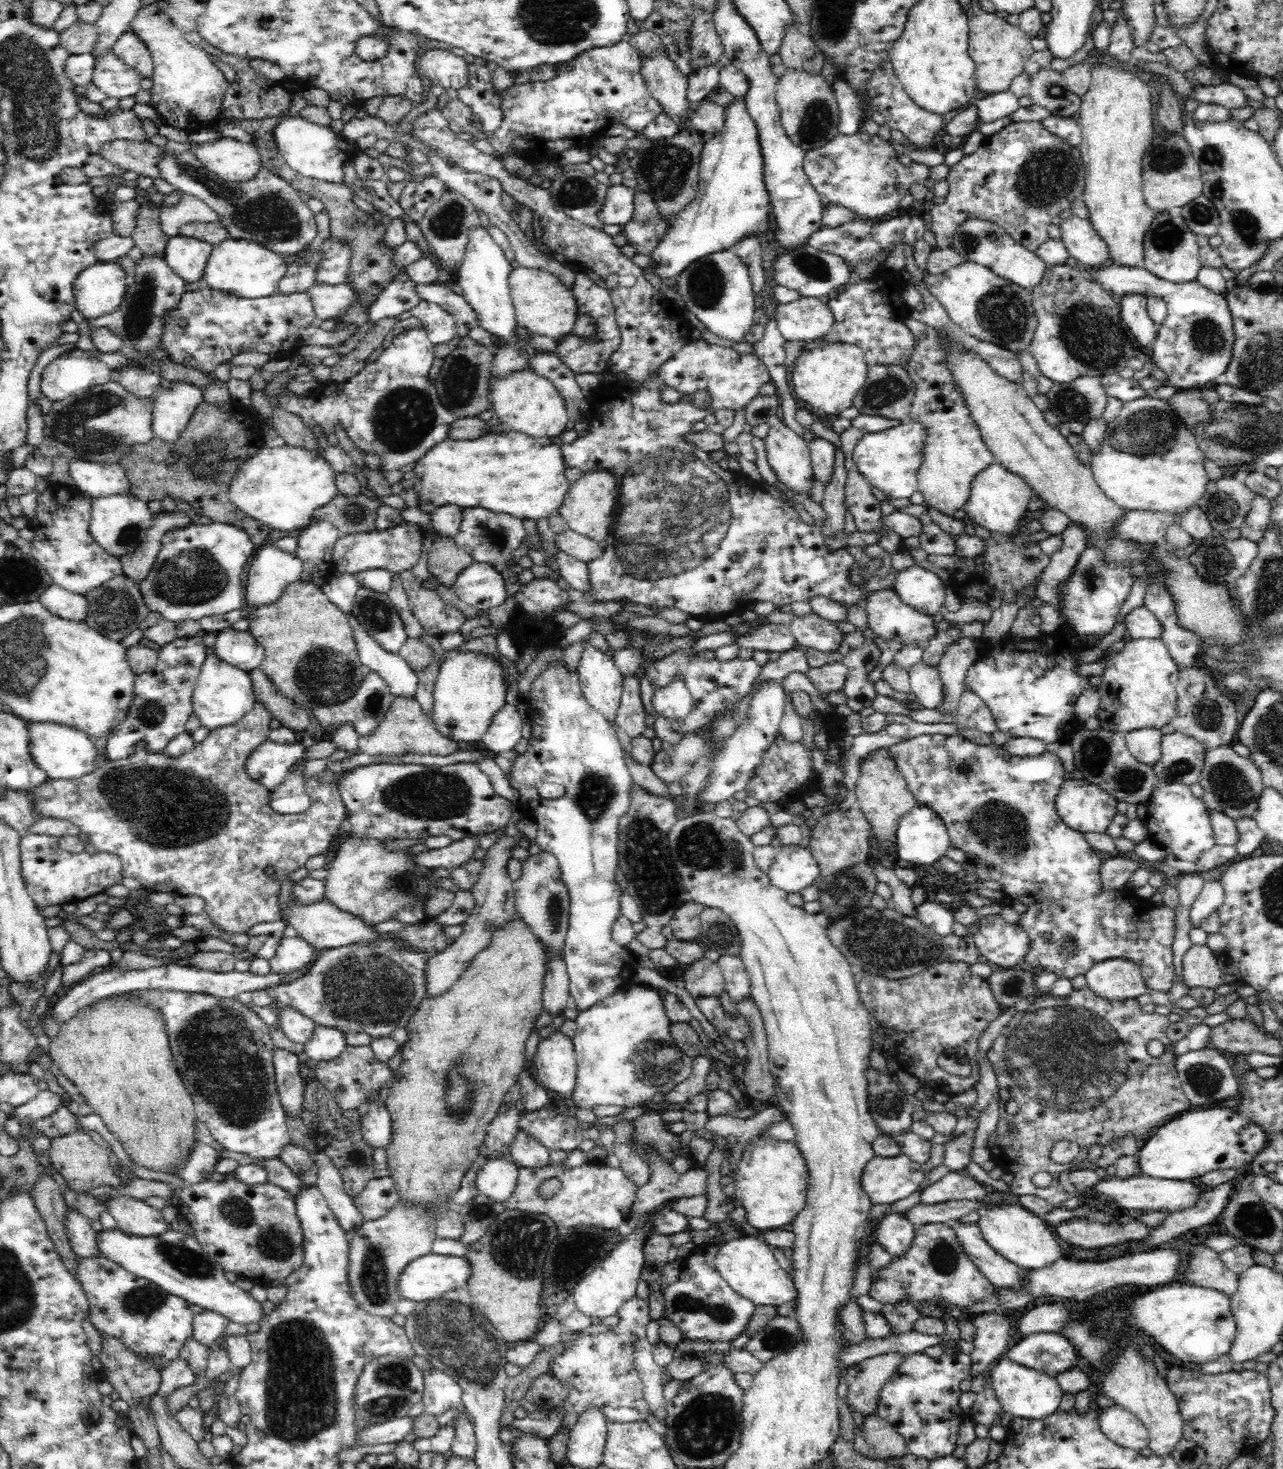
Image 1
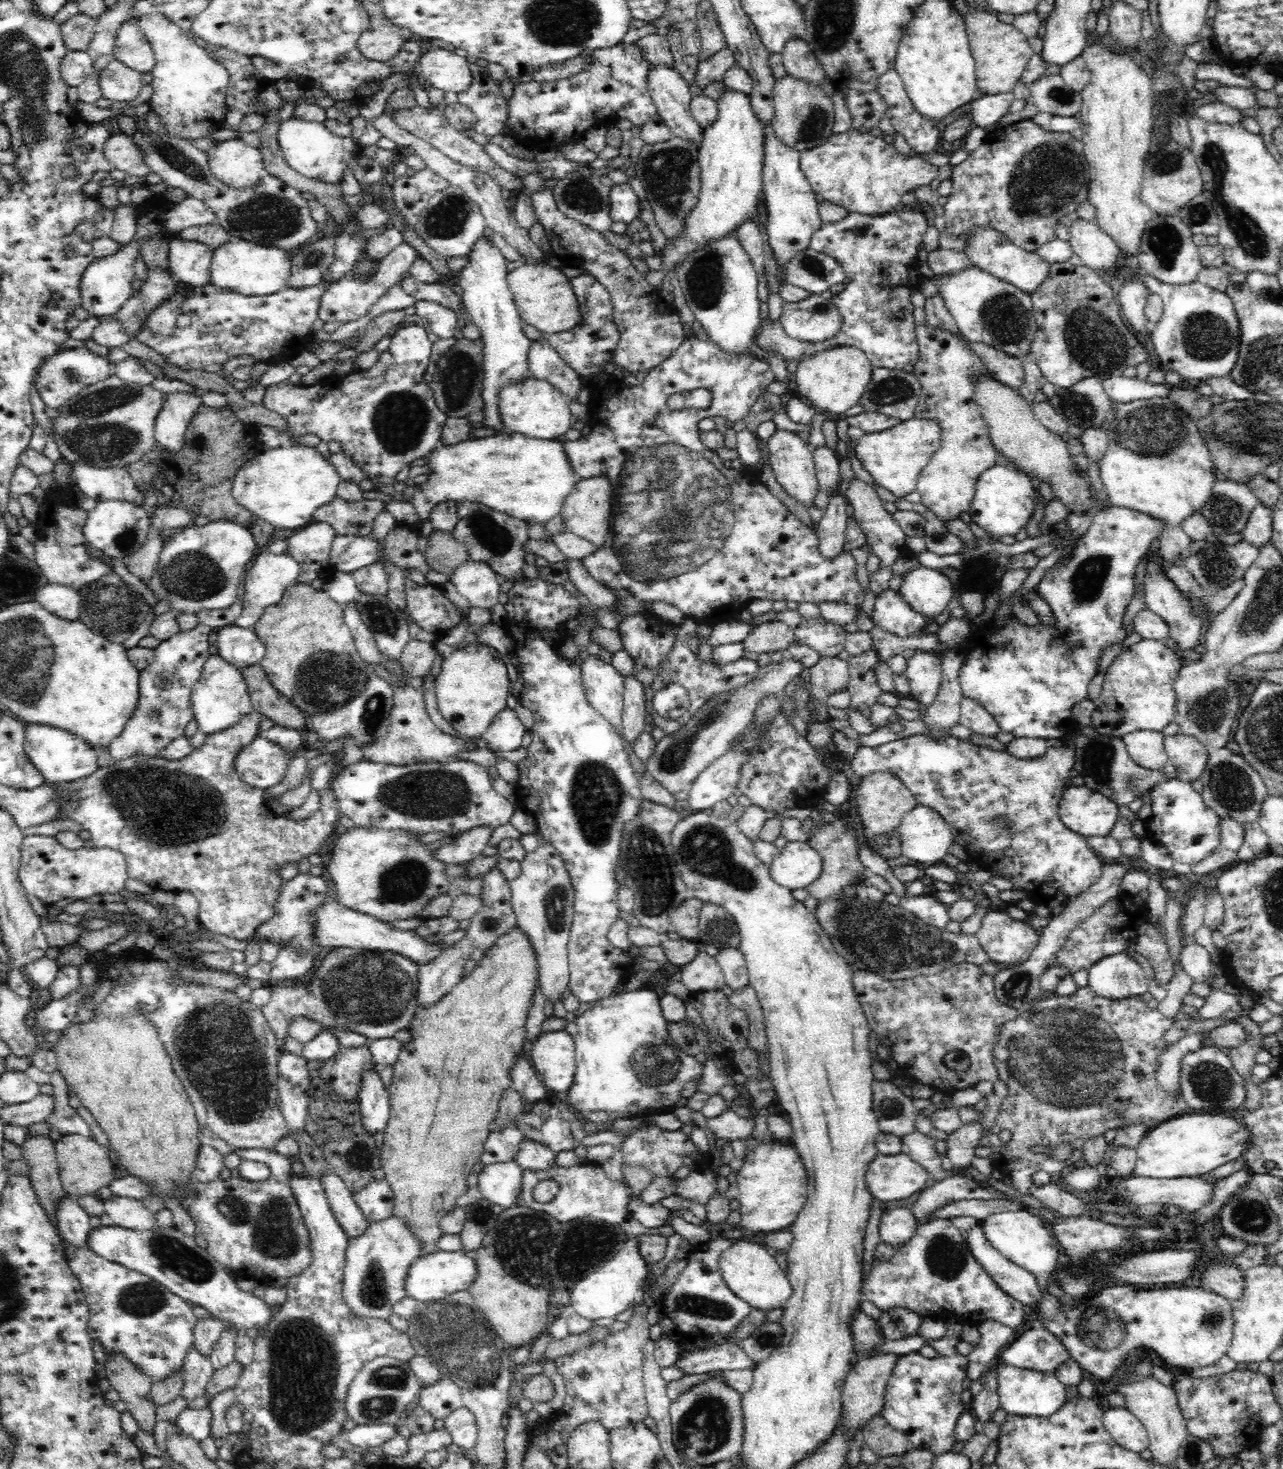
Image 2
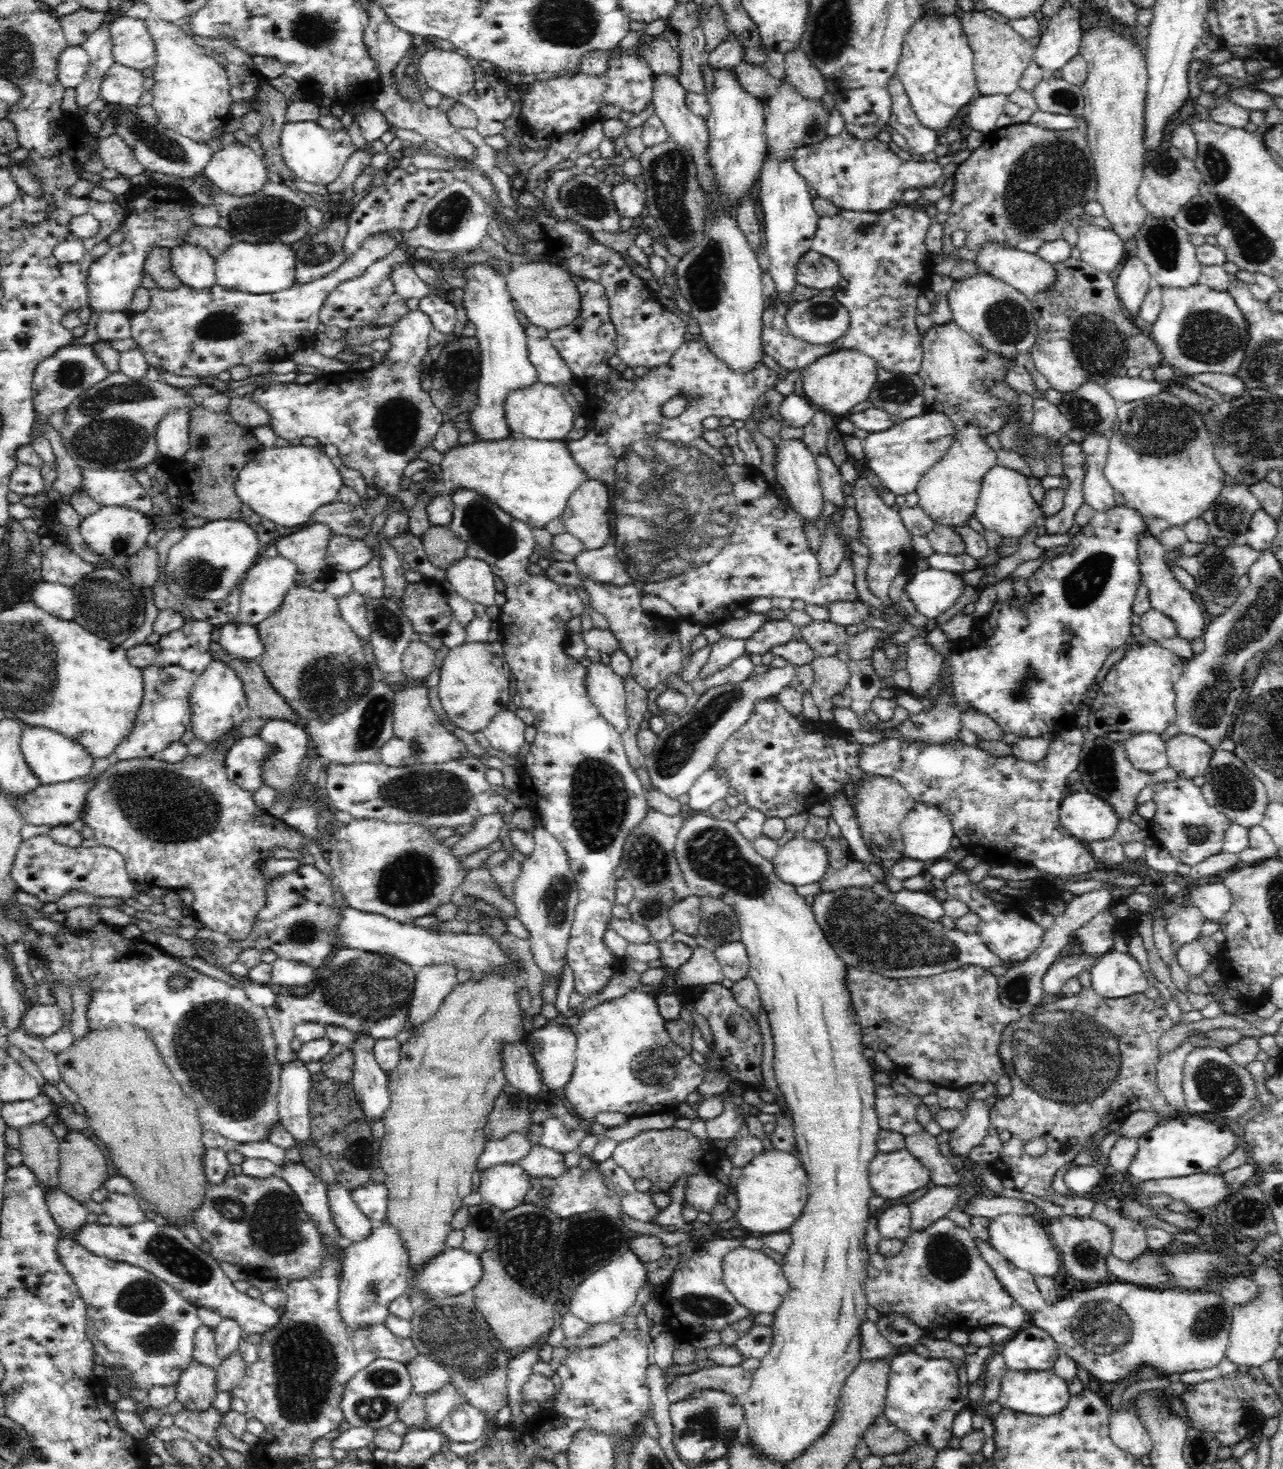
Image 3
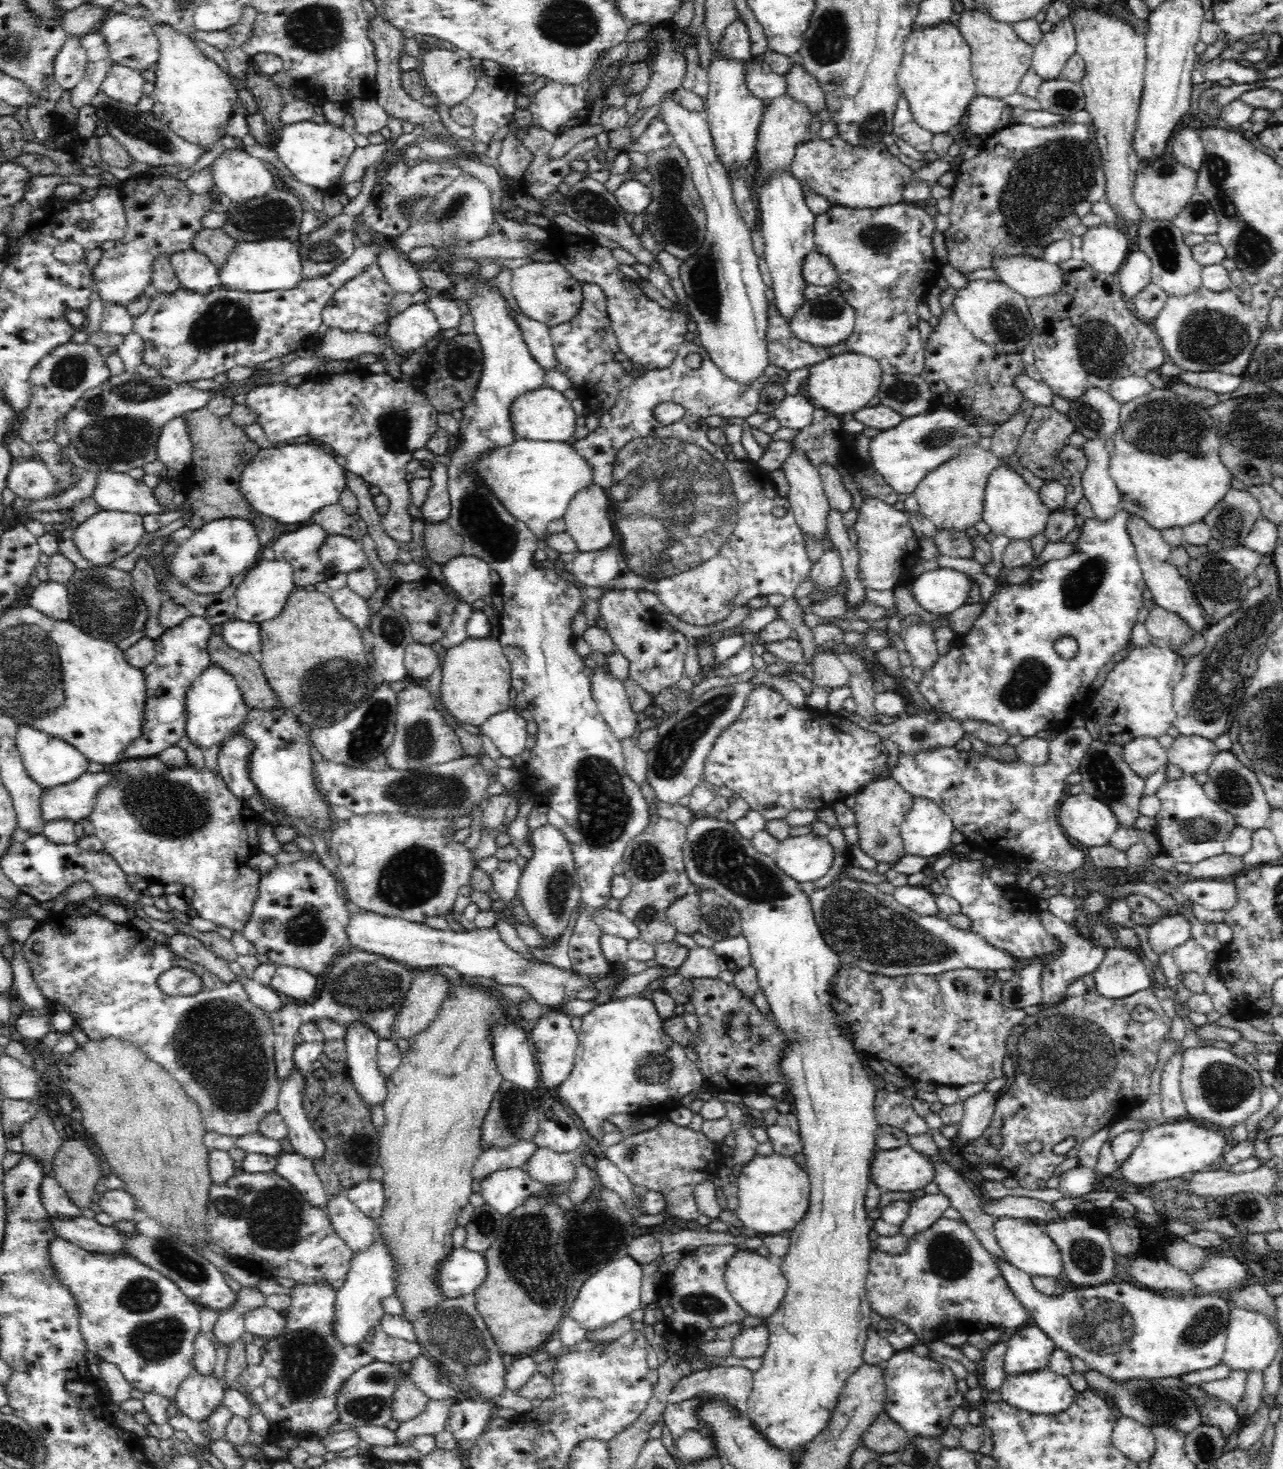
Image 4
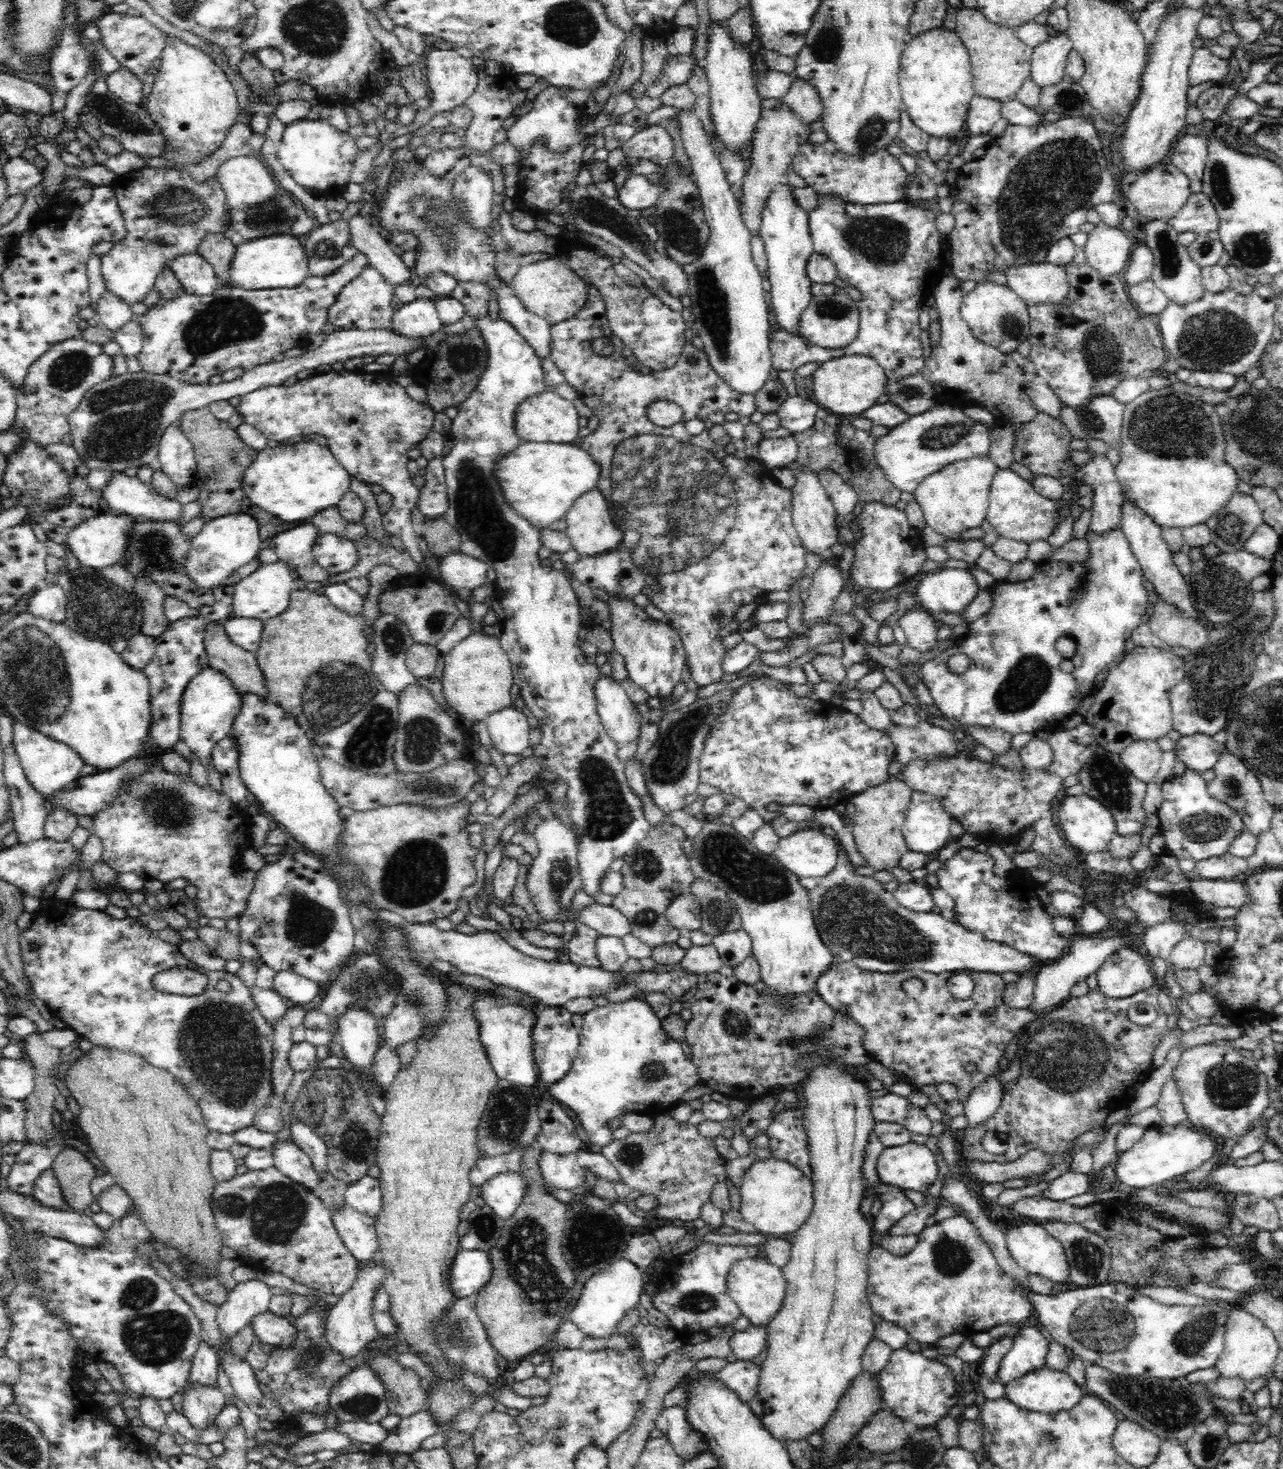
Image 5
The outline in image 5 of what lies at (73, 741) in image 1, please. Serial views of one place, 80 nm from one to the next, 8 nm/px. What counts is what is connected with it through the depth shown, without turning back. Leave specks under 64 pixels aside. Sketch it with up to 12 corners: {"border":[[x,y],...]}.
{"border":[[17,721],[13,742],[42,796],[74,784],[85,765],[66,744]]}

